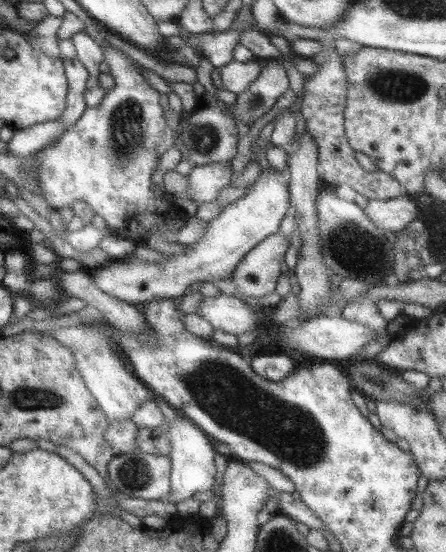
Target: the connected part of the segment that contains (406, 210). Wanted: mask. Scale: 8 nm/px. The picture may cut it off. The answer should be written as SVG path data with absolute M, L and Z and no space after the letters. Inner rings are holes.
M406 194L391 199L367 200L363 211L376 228L393 233L418 216L416 204Z

